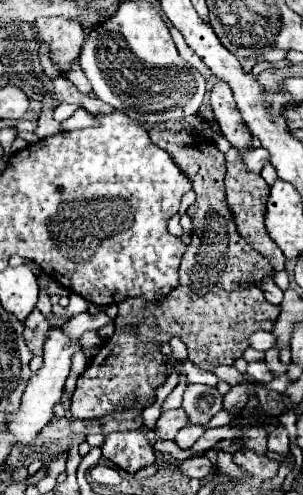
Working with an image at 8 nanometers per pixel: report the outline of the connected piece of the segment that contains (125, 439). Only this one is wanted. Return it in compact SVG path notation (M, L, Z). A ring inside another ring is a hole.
M142 428L106 434L102 454L108 460L112 460L116 466L120 466L132 474L138 472L140 468L152 464L156 458L154 448L148 442L146 432Z

